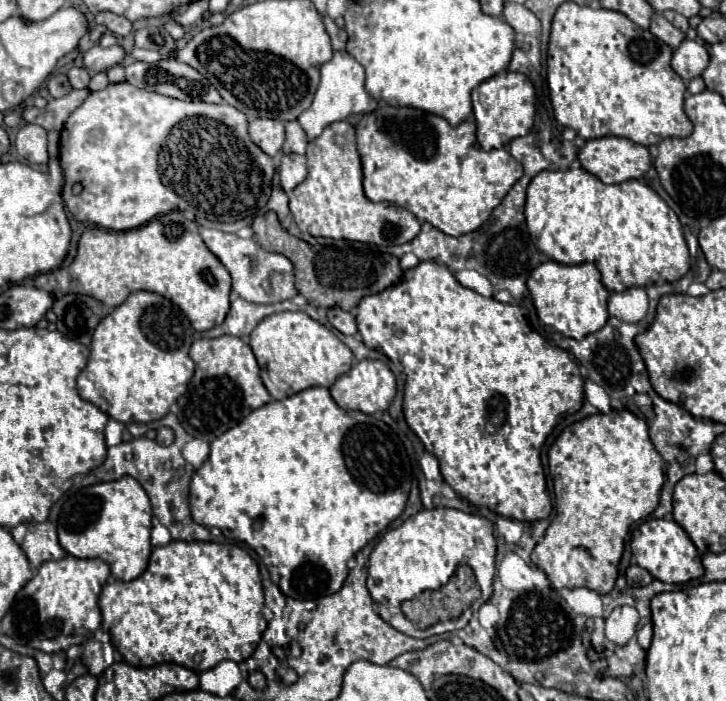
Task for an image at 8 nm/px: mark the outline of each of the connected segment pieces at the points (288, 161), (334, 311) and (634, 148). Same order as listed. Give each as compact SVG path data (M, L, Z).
M283 155L281 157L281 167L279 167L279 177L281 177L281 187L285 193L291 193L301 181L307 177L307 159L305 155Z
M331 307L327 311L327 319L343 335L357 335L357 321L355 321L353 313L347 313L347 311L339 309L339 307Z
M601 137L585 141L579 161L583 169L599 177L603 183L641 179L651 167L649 149L625 137Z

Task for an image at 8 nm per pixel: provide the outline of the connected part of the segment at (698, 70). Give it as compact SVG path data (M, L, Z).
M685 39L675 51L673 51L673 61L671 67L681 75L681 79L685 83L689 83L691 79L699 77L709 65L709 51L705 45L697 43L697 41L689 41Z

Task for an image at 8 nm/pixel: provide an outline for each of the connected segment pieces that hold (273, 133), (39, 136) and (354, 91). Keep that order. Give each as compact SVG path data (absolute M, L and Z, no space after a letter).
M255 119L249 123L249 135L269 157L279 155L285 141L285 123L277 119Z
M23 125L17 133L15 147L17 147L17 153L21 157L25 157L31 165L39 165L39 163L49 161L47 131L39 125Z
M335 51L333 59L321 65L321 83L315 93L315 99L307 111L303 111L297 121L307 133L309 139L315 139L321 135L321 131L341 119L347 119L351 115L363 115L375 111L377 101L365 91L365 69L361 63L357 63L353 57L349 57L347 51Z

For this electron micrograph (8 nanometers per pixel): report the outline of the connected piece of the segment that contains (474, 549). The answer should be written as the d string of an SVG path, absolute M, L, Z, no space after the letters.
M423 509L415 517L409 517L403 525L389 529L373 553L369 555L369 575L367 587L375 601L377 613L391 623L395 629L409 637L425 639L434 635L463 629L472 618L472 611L467 609L456 619L437 623L425 630L417 629L401 611L405 599L421 595L425 589L439 589L449 581L453 571L459 565L469 565L477 577L477 583L487 601L493 593L493 575L495 575L495 553L497 543L493 535L493 523L485 517L463 513L457 509Z

